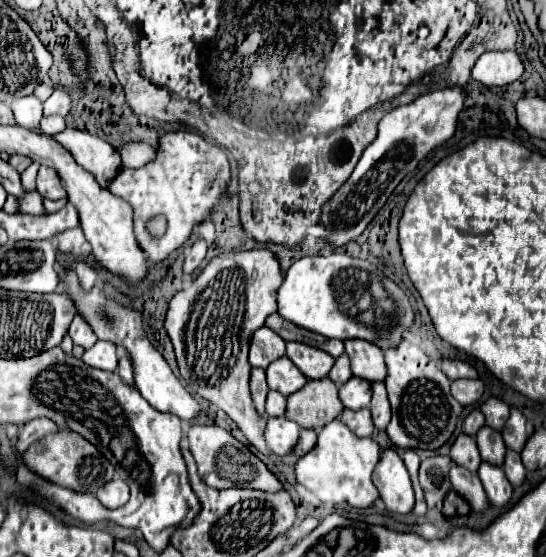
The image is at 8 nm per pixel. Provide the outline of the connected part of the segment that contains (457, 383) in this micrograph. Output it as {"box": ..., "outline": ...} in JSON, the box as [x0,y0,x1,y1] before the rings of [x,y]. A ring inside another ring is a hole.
{"box":[451,380,483,404],"outline":[[[453,380],[451,382],[451,396],[463,404],[475,404],[483,394],[483,382],[481,380]]]}

